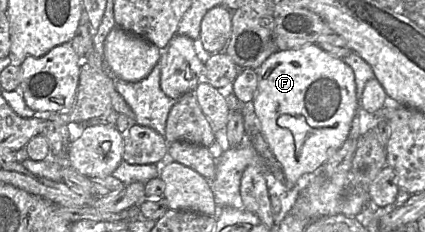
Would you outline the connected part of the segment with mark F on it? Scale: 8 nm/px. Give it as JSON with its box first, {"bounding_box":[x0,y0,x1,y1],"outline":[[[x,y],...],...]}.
{"bounding_box":[252,43,358,188],"outline":[[[317,43],[276,51],[264,61],[256,73],[258,83],[252,101],[254,111],[265,140],[282,166],[285,186],[294,188],[301,176],[319,172],[327,159],[348,138],[358,109],[354,73],[341,58],[325,52]]]}

